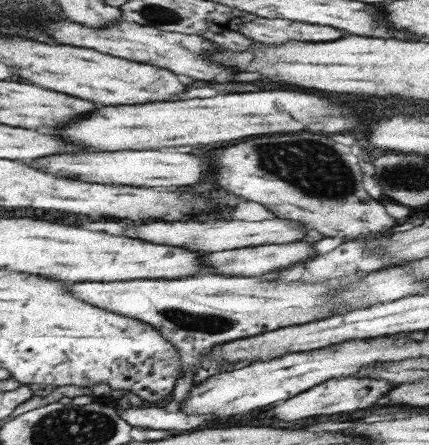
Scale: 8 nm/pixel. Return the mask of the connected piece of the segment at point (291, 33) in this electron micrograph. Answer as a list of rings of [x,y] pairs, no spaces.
[[[257,18],[255,22],[243,26],[239,32],[245,36],[263,42],[263,44],[287,44],[291,40],[301,42],[335,42],[341,36],[345,36],[341,30],[333,26],[319,26],[319,24],[307,24],[307,22],[287,22],[287,20],[269,20],[269,18]]]

